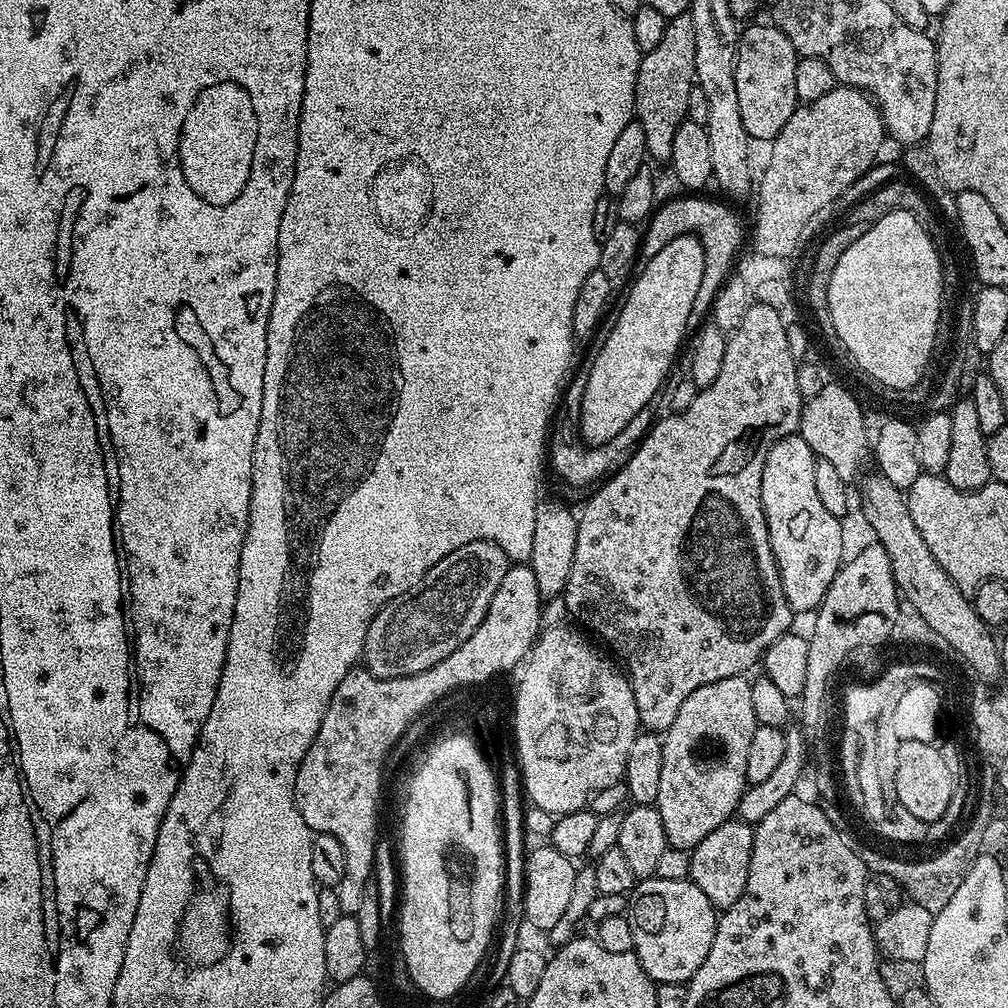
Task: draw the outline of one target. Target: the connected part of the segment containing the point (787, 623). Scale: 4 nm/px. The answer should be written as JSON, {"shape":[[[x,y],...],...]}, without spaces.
{"shape":[[[753,302],[750,306],[750,310],[746,310],[746,315],[742,317],[742,322],[738,322],[736,329],[728,336],[726,358],[722,358],[722,370],[719,372],[718,378],[714,378],[714,382],[710,382],[708,388],[699,389],[694,398],[694,402],[690,402],[690,406],[686,406],[686,410],[665,415],[665,420],[658,421],[657,424],[645,434],[644,440],[642,436],[642,439],[637,443],[634,451],[625,459],[624,463],[619,465],[619,467],[595,489],[597,492],[589,498],[588,505],[584,508],[584,513],[580,512],[577,519],[577,545],[574,546],[574,558],[570,566],[569,580],[566,582],[562,593],[562,601],[564,600],[565,606],[568,607],[569,614],[577,620],[577,622],[575,621],[577,625],[585,624],[585,626],[580,626],[587,629],[593,637],[601,636],[601,638],[624,659],[625,665],[623,664],[623,667],[626,669],[628,681],[632,684],[634,702],[638,706],[640,727],[649,733],[663,734],[667,732],[670,726],[674,726],[674,718],[678,718],[678,710],[682,710],[682,702],[686,702],[686,698],[690,694],[694,694],[694,690],[698,690],[698,686],[710,686],[710,682],[718,682],[722,678],[748,674],[748,671],[750,671],[755,664],[757,667],[757,665],[761,663],[764,651],[766,651],[779,636],[784,635],[785,632],[793,627],[792,619],[794,619],[794,613],[790,602],[786,602],[786,594],[782,590],[782,578],[780,577],[780,571],[778,570],[776,559],[772,553],[772,547],[770,546],[770,536],[768,534],[768,527],[766,526],[764,507],[762,506],[762,466],[766,466],[766,454],[770,454],[770,450],[782,438],[793,435],[793,433],[799,429],[800,410],[802,407],[802,401],[798,394],[798,378],[796,377],[798,361],[790,354],[790,342],[786,342],[786,320],[783,320],[780,316],[783,316],[781,309],[775,308],[774,306],[766,306],[759,302]]]}

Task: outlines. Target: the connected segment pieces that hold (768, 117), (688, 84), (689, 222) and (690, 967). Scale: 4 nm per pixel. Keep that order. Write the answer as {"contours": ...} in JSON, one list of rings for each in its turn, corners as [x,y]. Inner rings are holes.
{"contours":[[[[749,23],[739,33],[734,81],[737,82],[738,105],[746,134],[754,138],[774,140],[790,116],[798,107],[794,94],[794,66],[798,53],[782,34],[782,30],[771,23]]],[[[685,14],[671,17],[658,46],[641,55],[634,116],[646,134],[646,150],[651,159],[671,161],[674,133],[688,115],[690,90],[696,84],[694,54],[694,27]]],[[[684,194],[681,200],[668,200],[665,204],[663,201],[650,217],[656,224],[650,220],[646,224],[652,230],[652,240],[660,240],[660,236],[672,236],[672,232],[688,232],[688,228],[696,228],[696,232],[700,232],[700,236],[708,240],[708,252],[712,252],[712,268],[708,268],[708,276],[700,279],[698,298],[694,305],[697,313],[711,313],[718,290],[733,271],[742,252],[740,247],[744,242],[746,244],[746,228],[744,232],[744,224],[740,221],[739,214],[731,208],[731,203],[720,200],[707,200],[704,194]]],[[[641,879],[630,900],[628,921],[630,930],[634,930],[632,951],[638,962],[642,962],[642,970],[646,970],[656,984],[678,982],[687,985],[698,966],[706,962],[706,954],[710,954],[717,919],[718,909],[691,879]]]]}

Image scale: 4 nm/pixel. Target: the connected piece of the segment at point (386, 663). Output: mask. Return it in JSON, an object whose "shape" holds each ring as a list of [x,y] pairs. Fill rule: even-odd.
{"shape":[[[492,540],[466,542],[458,546],[458,550],[446,554],[446,558],[438,562],[438,566],[429,570],[419,586],[388,601],[378,610],[374,622],[370,622],[370,630],[366,630],[363,667],[378,678],[402,678],[430,670],[438,662],[442,662],[446,654],[458,650],[458,646],[462,646],[462,642],[466,642],[466,638],[470,638],[470,634],[478,630],[490,610],[490,598],[494,598],[498,586],[502,586],[502,578],[506,578],[509,567],[508,556]]]}

